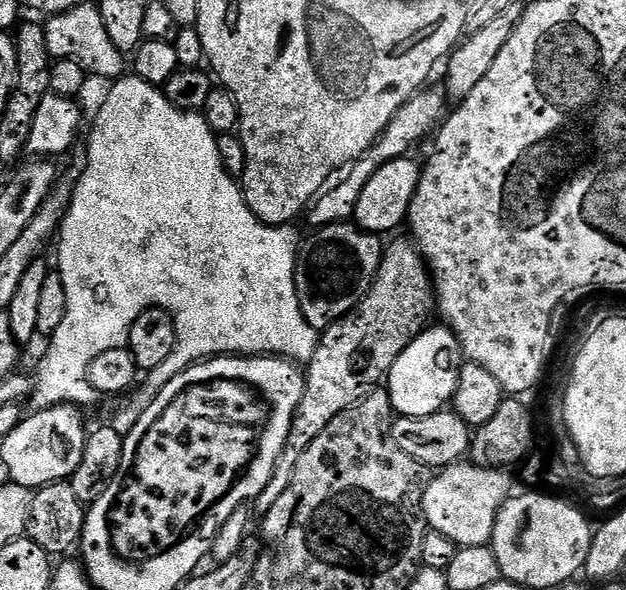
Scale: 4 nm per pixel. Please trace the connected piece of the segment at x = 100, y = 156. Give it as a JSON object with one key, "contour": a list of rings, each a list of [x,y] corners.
{"contour":[[[125,74],[112,81],[109,93],[97,112],[97,121],[89,132],[89,161],[81,172],[81,177],[73,184],[73,197],[69,203],[67,214],[61,220],[59,239],[57,244],[57,264],[55,270],[63,278],[63,290],[67,290],[67,314],[63,314],[63,323],[59,330],[55,330],[53,336],[48,337],[49,349],[45,357],[37,364],[37,376],[33,386],[31,404],[34,409],[54,408],[56,404],[80,406],[82,409],[89,408],[96,400],[99,393],[93,389],[89,381],[89,367],[99,354],[107,354],[107,350],[119,350],[126,347],[129,342],[129,331],[139,318],[149,308],[162,308],[169,312],[175,322],[175,345],[167,356],[166,361],[159,366],[150,369],[147,373],[146,386],[140,385],[133,393],[127,408],[117,413],[109,426],[123,438],[134,429],[135,423],[139,422],[143,411],[151,406],[151,402],[158,397],[158,391],[178,376],[184,368],[214,356],[275,356],[292,360],[294,362],[307,362],[315,354],[319,339],[318,329],[312,328],[303,318],[303,310],[299,306],[299,298],[295,290],[295,266],[297,265],[297,249],[299,247],[299,235],[293,226],[274,226],[265,224],[247,206],[245,193],[242,192],[240,183],[230,176],[223,162],[219,158],[219,146],[217,136],[210,130],[209,123],[204,115],[195,112],[185,112],[182,108],[176,108],[171,102],[167,102],[164,91],[156,84],[149,84],[143,78],[134,74]]]}

